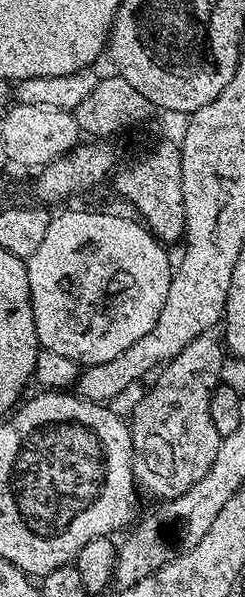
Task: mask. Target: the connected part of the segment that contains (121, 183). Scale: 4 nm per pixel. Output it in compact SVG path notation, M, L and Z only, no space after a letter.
M159 141L154 150L138 156L134 162L118 169L111 183L137 209L136 217L150 234L162 244L180 243L185 233L185 209L183 208L183 164L180 145Z

